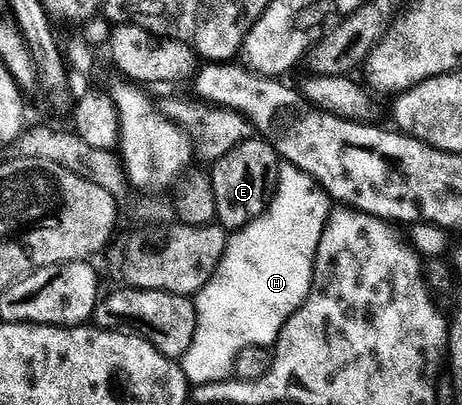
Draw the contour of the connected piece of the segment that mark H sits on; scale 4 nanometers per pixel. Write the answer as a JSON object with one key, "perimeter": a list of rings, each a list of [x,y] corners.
{"perimeter":[[[289,164],[281,169],[278,189],[266,213],[229,237],[228,250],[220,261],[216,275],[195,295],[198,324],[194,340],[182,359],[184,374],[193,387],[227,379],[233,373],[231,370],[236,357],[243,350],[248,350],[251,346],[272,348],[281,341],[293,314],[308,301],[314,289],[320,241],[333,210],[332,198],[321,189],[312,175],[305,174],[299,167]]]}

